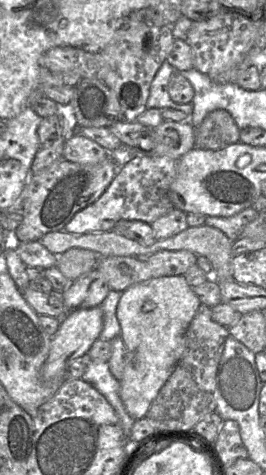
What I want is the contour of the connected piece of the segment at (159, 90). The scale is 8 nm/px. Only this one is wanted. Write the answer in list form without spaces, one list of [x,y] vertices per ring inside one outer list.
[[[167,60],[161,65],[150,86],[147,108],[172,108],[191,116],[193,113],[192,102],[188,104],[177,104],[172,101],[169,96],[168,84],[175,71],[176,70],[168,63]]]

